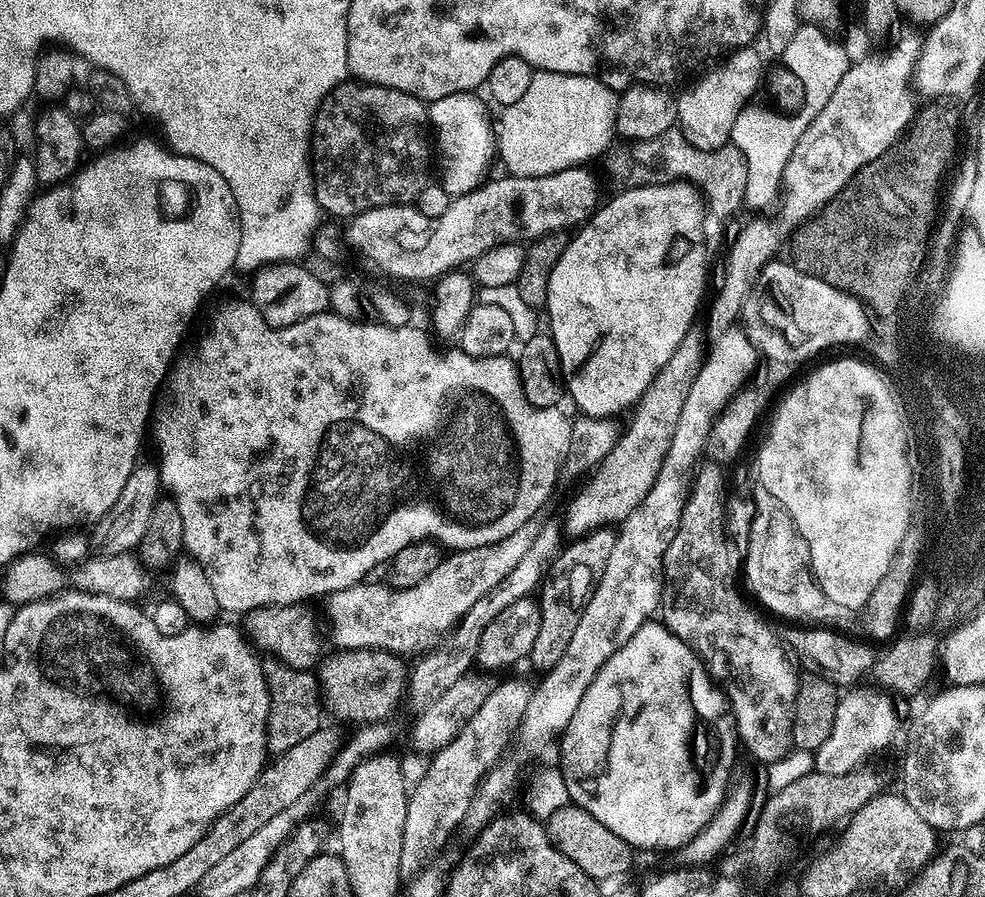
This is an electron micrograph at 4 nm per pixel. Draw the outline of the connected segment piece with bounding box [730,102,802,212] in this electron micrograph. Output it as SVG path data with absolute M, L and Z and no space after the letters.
M759 102L749 103L736 117L730 143L744 155L748 208L760 212L781 199L784 171L802 138L799 130L800 119L778 118L773 112L765 112Z

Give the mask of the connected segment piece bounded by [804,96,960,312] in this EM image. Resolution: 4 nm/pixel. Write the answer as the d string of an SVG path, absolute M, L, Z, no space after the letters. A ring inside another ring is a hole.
M938 96L927 102L929 104L925 108L923 105L913 116L911 124L908 125L908 131L891 148L887 148L881 156L874 158L874 162L862 166L862 170L858 170L856 177L833 200L826 202L820 207L819 212L815 212L809 220L804 221L808 225L808 244L812 244L812 260L816 260L816 268L808 268L806 274L822 278L822 282L826 282L842 292L863 296L880 312L888 312L888 308L892 308L892 304L896 304L896 300L900 300L900 293L904 292L905 284L908 284L916 270L920 252L922 252L922 248L918 244L924 244L924 228L928 228L929 221L940 208L940 179L947 174L948 167L951 166L952 159L956 156L956 139L960 136L960 108L956 104L959 103L951 96Z

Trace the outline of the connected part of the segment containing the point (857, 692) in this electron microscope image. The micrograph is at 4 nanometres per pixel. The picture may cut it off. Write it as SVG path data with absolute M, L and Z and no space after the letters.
M857 687L846 696L841 695L836 705L834 726L830 736L822 742L814 755L814 767L817 775L833 777L848 774L861 767L878 748L886 745L894 737L896 712L888 697L882 694L871 694L866 688Z

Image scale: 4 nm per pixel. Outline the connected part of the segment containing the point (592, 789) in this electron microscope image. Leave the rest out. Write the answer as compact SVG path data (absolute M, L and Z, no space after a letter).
M660 622L643 624L639 630L617 650L611 658L598 670L594 682L586 686L586 694L582 694L582 702L578 702L578 710L574 710L574 718L570 718L570 726L558 738L560 744L560 761L558 767L564 779L569 801L575 807L589 812L606 826L606 830L614 830L618 838L622 838L633 850L640 848L673 848L679 850L714 820L721 804L730 791L728 779L732 776L732 767L736 764L736 748L738 752L738 737L736 723L732 718L728 699L716 687L708 675L700 658L687 648L668 628Z

